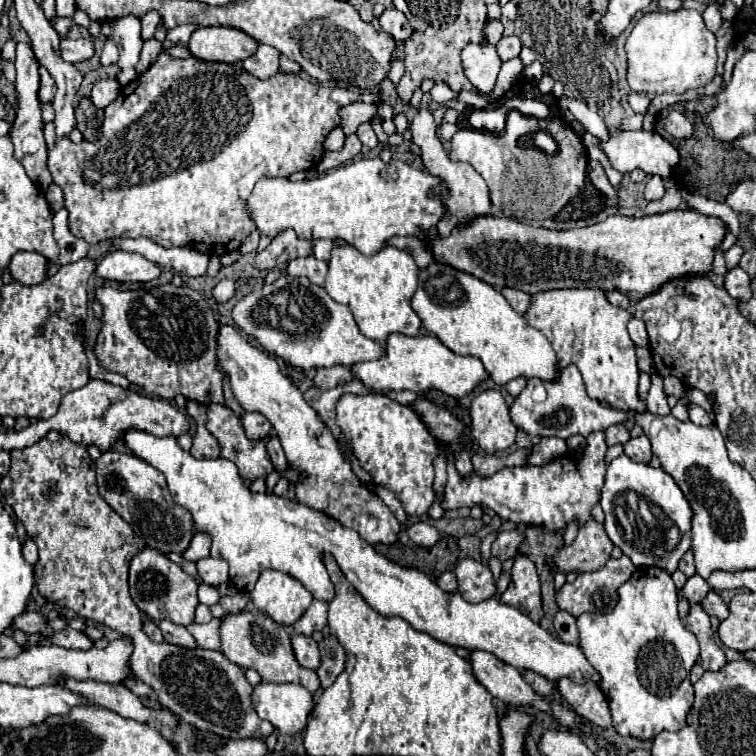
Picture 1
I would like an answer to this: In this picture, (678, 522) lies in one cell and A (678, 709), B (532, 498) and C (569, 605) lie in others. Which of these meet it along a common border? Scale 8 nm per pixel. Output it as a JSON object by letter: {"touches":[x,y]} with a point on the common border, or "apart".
{"A":{"touches":[655,566]},"B":{"touches":[603,483]},"C":{"touches":[629,559]}}

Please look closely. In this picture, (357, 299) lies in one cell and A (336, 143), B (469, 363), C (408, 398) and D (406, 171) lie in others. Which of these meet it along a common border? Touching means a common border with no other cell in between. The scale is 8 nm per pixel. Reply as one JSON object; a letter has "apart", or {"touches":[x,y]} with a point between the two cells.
{"A":"apart","B":{"touches":[400,333]},"C":"apart","D":{"touches":[358,249]}}

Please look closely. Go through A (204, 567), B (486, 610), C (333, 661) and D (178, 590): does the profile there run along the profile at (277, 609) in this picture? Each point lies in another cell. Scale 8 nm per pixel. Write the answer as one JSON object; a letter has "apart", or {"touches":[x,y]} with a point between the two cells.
{"A":"apart","B":{"touches":[285,573]},"C":"apart","D":"apart"}

